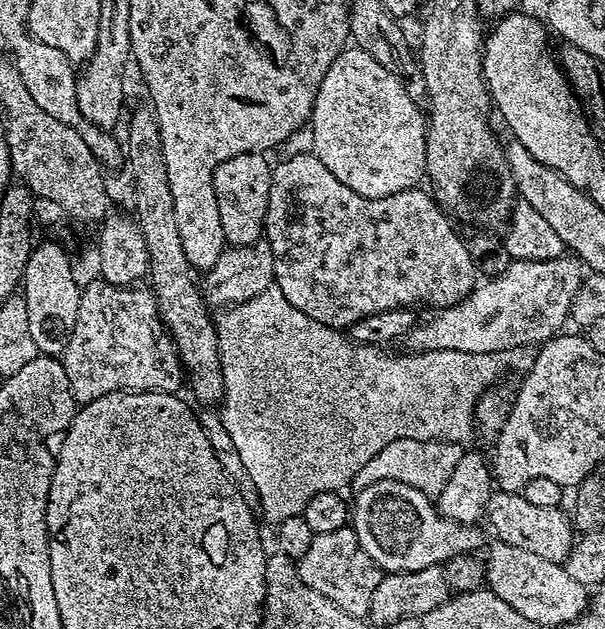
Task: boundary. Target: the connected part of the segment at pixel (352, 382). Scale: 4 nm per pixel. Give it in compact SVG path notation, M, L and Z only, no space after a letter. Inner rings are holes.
M274 286L266 287L257 297L249 297L243 303L237 303L226 308L227 311L217 323L219 333L219 356L223 366L223 397L221 400L221 414L225 429L229 429L229 437L233 437L233 445L245 464L245 473L257 485L259 494L258 510L264 524L277 525L289 517L297 517L303 514L305 505L309 505L309 497L317 497L317 493L326 491L344 490L346 483L350 484L355 475L376 453L381 453L389 441L398 439L437 439L441 443L466 444L471 430L476 430L475 407L479 404L484 392L492 390L502 373L503 367L519 366L520 369L530 367L532 356L522 350L498 351L497 353L457 353L456 351L416 351L414 353L402 353L403 355L382 355L380 348L375 345L356 345L340 328L321 325L313 317L301 313L301 309L293 309L289 301L285 301L285 293L276 290ZM273 310L275 315L267 315L267 311Z

